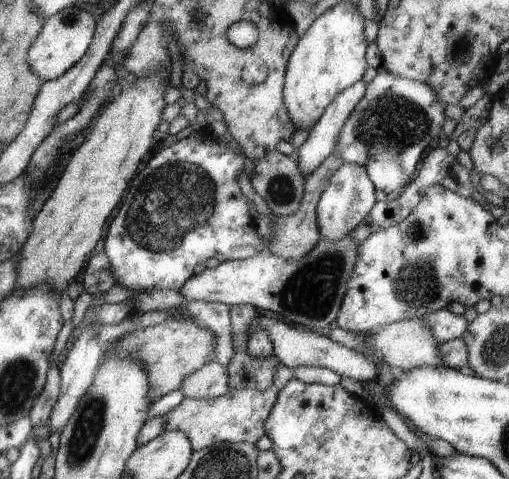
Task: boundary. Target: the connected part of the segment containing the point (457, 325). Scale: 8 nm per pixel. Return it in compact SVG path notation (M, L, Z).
M447 308L426 314L422 319L426 321L439 344L461 338L469 325L464 316L455 315Z

